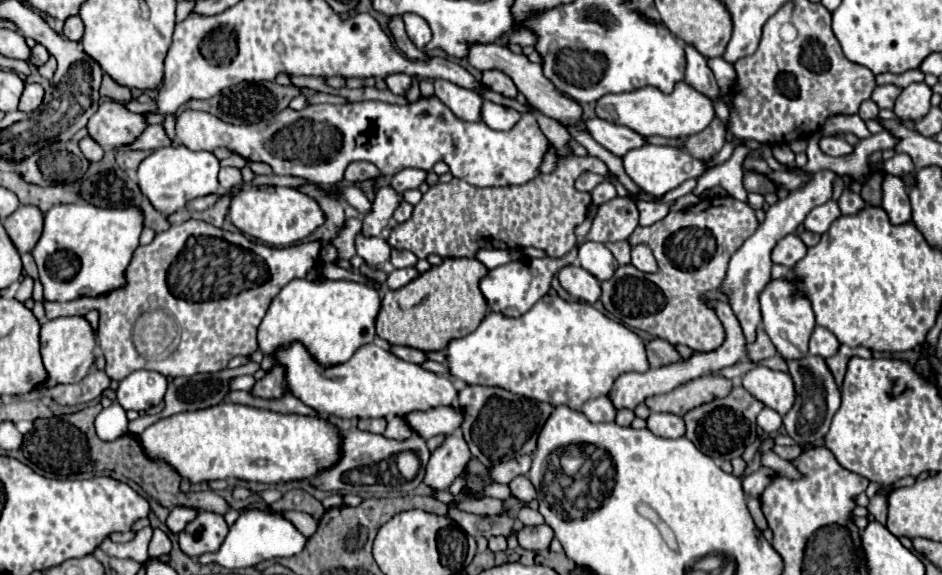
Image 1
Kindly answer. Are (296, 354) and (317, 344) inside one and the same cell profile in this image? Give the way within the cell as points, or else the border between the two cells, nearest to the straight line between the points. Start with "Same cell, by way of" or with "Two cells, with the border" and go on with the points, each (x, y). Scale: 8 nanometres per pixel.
Two cells, with the border (265, 355), (273, 354), (280, 346), (286, 347), (293, 341), (300, 341), (320, 364), (333, 366), (334, 364), (347, 362), (360, 346), (377, 341)

